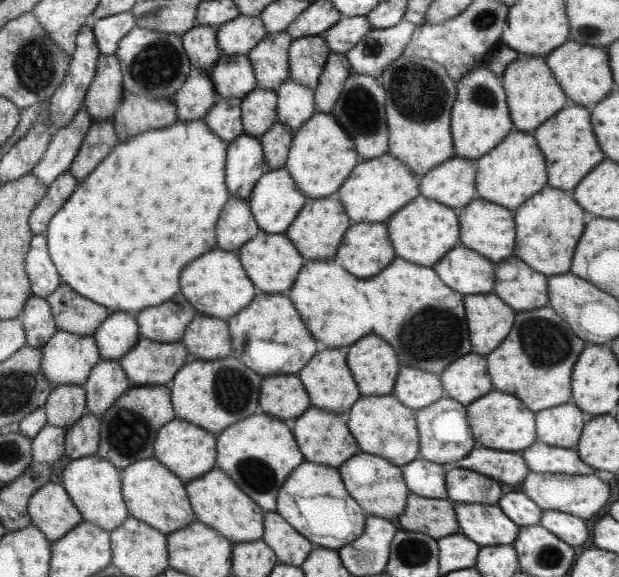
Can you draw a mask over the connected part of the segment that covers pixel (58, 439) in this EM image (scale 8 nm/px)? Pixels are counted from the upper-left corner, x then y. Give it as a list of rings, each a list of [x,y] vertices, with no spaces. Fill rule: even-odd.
[[[48,425],[31,439],[31,458],[33,463],[47,463],[49,466],[64,455],[66,429]]]

